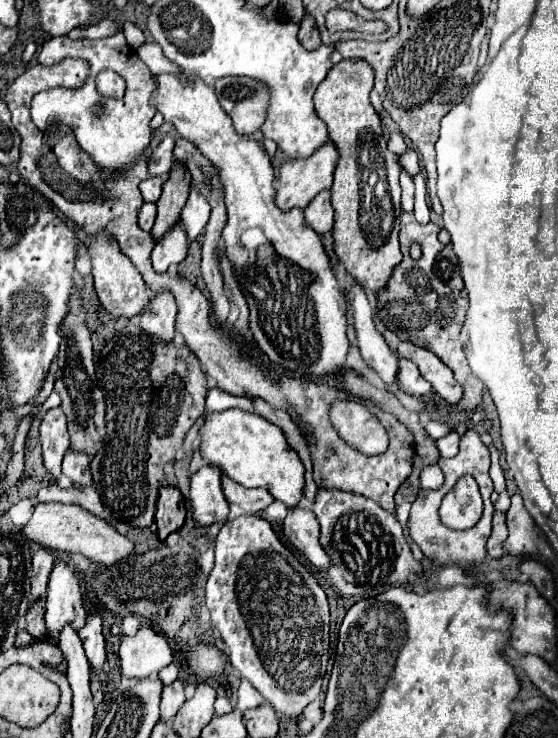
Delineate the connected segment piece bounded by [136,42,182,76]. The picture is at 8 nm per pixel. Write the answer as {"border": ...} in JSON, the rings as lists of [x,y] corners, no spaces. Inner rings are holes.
{"border":[[[146,42],[144,46],[140,46],[136,50],[138,58],[150,68],[150,72],[154,76],[162,74],[162,72],[176,72],[176,74],[182,74],[182,70],[178,68],[178,64],[174,64],[170,58],[164,58],[164,52],[162,48],[158,48],[158,44],[154,42]]]}

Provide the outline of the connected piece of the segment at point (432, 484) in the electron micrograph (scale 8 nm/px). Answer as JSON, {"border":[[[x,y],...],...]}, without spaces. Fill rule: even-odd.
{"border":[[[434,464],[434,466],[424,468],[424,470],[422,470],[422,474],[420,474],[420,484],[422,484],[422,488],[438,490],[438,488],[444,484],[444,474],[442,474],[440,466],[438,466],[438,464]]]}

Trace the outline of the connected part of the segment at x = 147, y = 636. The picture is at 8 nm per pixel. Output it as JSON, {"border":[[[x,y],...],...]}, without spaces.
{"border":[[[144,624],[134,636],[122,636],[120,666],[128,678],[146,678],[172,662],[172,648],[164,634]]]}

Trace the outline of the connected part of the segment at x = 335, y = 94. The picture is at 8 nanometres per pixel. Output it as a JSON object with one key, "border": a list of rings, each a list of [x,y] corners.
{"border":[[[362,58],[342,60],[336,66],[332,66],[326,80],[318,86],[318,90],[314,94],[314,106],[316,106],[316,114],[326,122],[328,134],[340,152],[340,160],[336,164],[334,184],[332,184],[332,206],[336,212],[336,216],[334,216],[334,220],[336,220],[334,222],[334,250],[336,250],[338,258],[342,260],[342,264],[346,266],[348,274],[356,282],[360,282],[364,288],[368,288],[372,294],[376,294],[378,288],[382,288],[388,282],[392,268],[396,264],[400,264],[400,260],[402,260],[402,252],[400,252],[400,244],[398,244],[398,226],[374,228],[376,232],[370,232],[370,238],[368,238],[368,232],[366,232],[368,228],[364,224],[368,224],[368,218],[370,218],[370,230],[372,230],[372,224],[376,226],[378,220],[382,220],[382,218],[388,220],[388,224],[390,224],[390,216],[392,216],[392,222],[396,220],[396,212],[400,212],[398,176],[400,176],[402,168],[400,168],[394,154],[390,156],[390,160],[384,160],[388,150],[386,150],[386,140],[380,140],[382,138],[380,118],[370,104],[372,86],[374,86],[374,70],[366,60],[362,60]]]}

